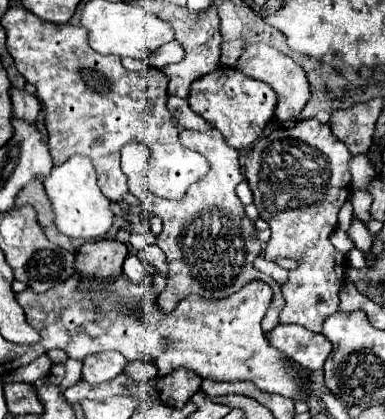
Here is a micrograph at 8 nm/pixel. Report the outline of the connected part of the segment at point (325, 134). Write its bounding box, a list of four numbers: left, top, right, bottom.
[244,118,352,332]

